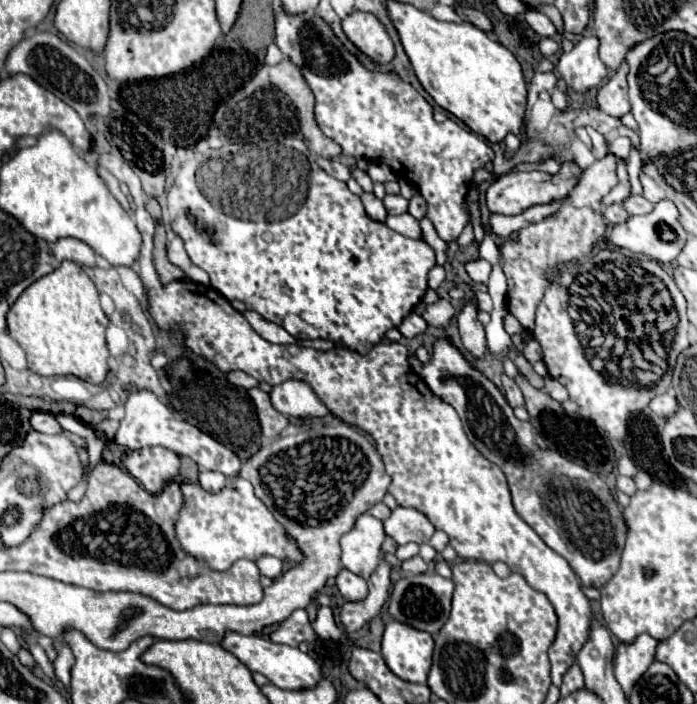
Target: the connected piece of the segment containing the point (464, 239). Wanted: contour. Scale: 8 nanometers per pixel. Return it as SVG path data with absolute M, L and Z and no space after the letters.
M465 202L465 208L467 208L467 216L469 216L469 222L467 222L467 228L461 232L461 236L457 238L457 244L459 246L467 246L473 242L473 224L471 224L471 214L469 214L469 204Z

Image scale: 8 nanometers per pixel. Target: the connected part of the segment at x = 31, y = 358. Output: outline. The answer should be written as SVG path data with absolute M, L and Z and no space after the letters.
M63 260L57 270L53 270L47 276L41 276L35 280L11 306L7 312L7 332L21 344L21 348L27 354L27 366L35 374L41 376L59 376L59 374L73 374L81 380L87 380L91 384L103 384L107 378L107 342L105 342L105 330L107 330L109 318L101 310L99 304L99 292L91 278L85 274L85 270L69 260Z

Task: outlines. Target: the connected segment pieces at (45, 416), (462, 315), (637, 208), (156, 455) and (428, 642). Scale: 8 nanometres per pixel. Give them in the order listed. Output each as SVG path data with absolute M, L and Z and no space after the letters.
M33 412L31 426L41 434L59 434L63 430L55 420L55 416L49 412Z
M473 298L467 300L467 304L463 306L463 310L457 316L457 322L459 322L459 334L461 334L463 348L469 352L471 358L481 360L485 356L485 350L487 350L485 328L477 320L477 310L475 310Z
M629 196L627 200L623 200L623 204L629 214L647 214L653 210L653 204L643 196Z
M153 446L141 448L125 456L123 466L135 476L135 480L151 494L161 492L161 488L173 480L179 470L179 456L167 448Z
M389 622L383 632L381 654L395 676L425 684L431 668L433 638L401 622Z

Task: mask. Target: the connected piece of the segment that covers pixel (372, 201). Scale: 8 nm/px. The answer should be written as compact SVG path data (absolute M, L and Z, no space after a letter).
M363 194L363 196L361 196L361 202L363 202L365 212L369 214L369 218L379 220L379 222L385 220L385 216L387 216L385 206L383 206L383 202L381 202L375 194Z

